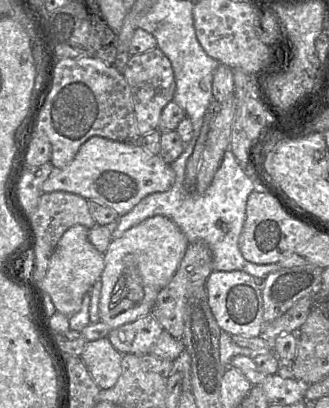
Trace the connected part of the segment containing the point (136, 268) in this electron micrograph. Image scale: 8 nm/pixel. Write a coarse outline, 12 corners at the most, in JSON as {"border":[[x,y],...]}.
{"border":[[163,215],[111,240],[100,321],[150,314],[188,245]]}

